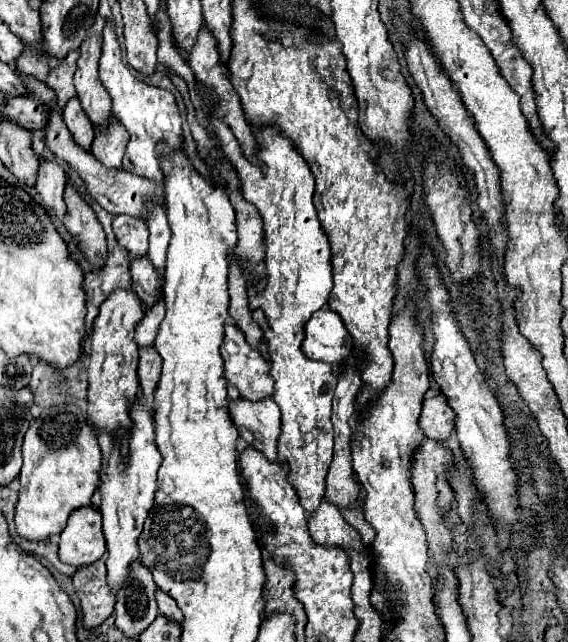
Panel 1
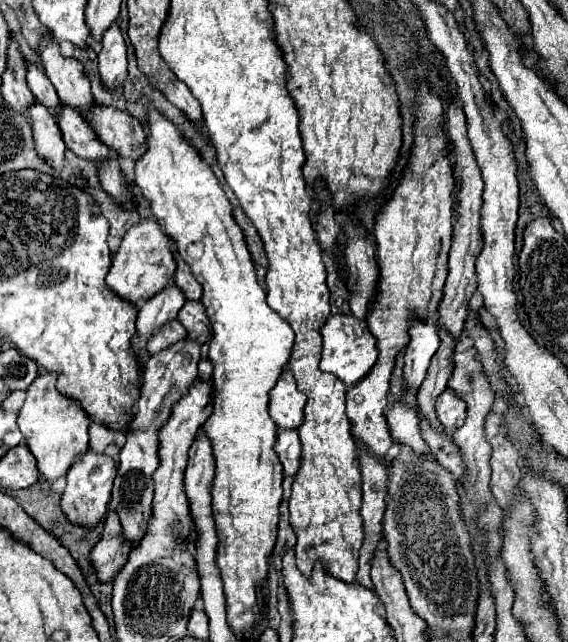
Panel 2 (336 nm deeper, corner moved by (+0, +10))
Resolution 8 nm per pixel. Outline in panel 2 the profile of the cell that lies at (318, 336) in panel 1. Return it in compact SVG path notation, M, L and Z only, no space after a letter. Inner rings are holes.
M335 314L329 316L325 326L321 328L323 336L323 356L321 356L321 370L335 374L339 380L345 384L355 384L361 380L375 364L377 360L377 348L375 348L375 338L367 328L365 320L359 320L351 314Z

